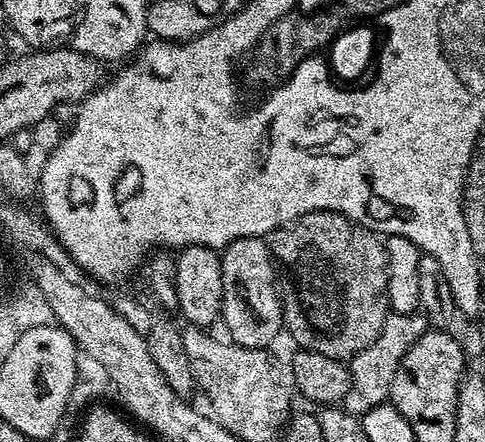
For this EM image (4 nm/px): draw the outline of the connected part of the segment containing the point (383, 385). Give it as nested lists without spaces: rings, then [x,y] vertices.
[[[391,311],[385,317],[385,325],[381,325],[381,333],[377,333],[377,341],[369,345],[369,349],[361,349],[349,361],[351,368],[351,384],[349,393],[345,393],[342,401],[343,410],[351,415],[362,417],[369,409],[388,402],[393,389],[393,377],[397,377],[397,365],[401,365],[401,357],[413,349],[413,345],[429,330],[429,324],[423,314],[402,315]]]

